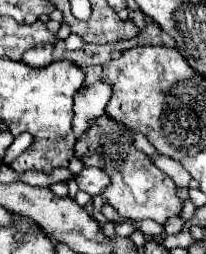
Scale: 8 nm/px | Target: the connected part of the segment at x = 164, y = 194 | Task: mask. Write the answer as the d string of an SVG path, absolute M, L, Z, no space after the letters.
M101 115L99 119L91 121L89 131L77 141L75 155L83 159L85 165L95 165L99 169L103 167L103 171L109 173L111 185L107 187L103 197L117 209L121 219L153 219L159 225L165 225L167 219L181 215L183 201L177 197L177 187L173 179L159 171L145 153L133 147L131 135L127 133L125 125L111 121L107 115Z

